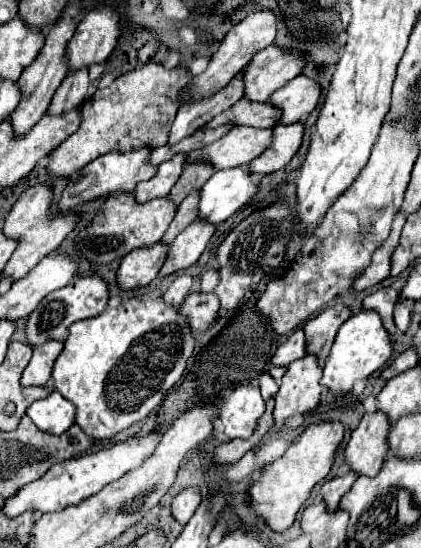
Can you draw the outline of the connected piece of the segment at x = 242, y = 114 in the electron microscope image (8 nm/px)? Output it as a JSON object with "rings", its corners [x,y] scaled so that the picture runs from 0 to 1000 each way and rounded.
{"rings":[[[575,177],[551,199],[523,206],[518,214],[508,214],[489,232],[518,232],[532,224],[561,224],[561,228],[589,228],[589,232],[656,232],[660,217],[670,214],[665,199],[656,199],[651,192],[641,192],[641,184],[627,188],[608,188],[608,184],[589,184],[584,177]]]}

